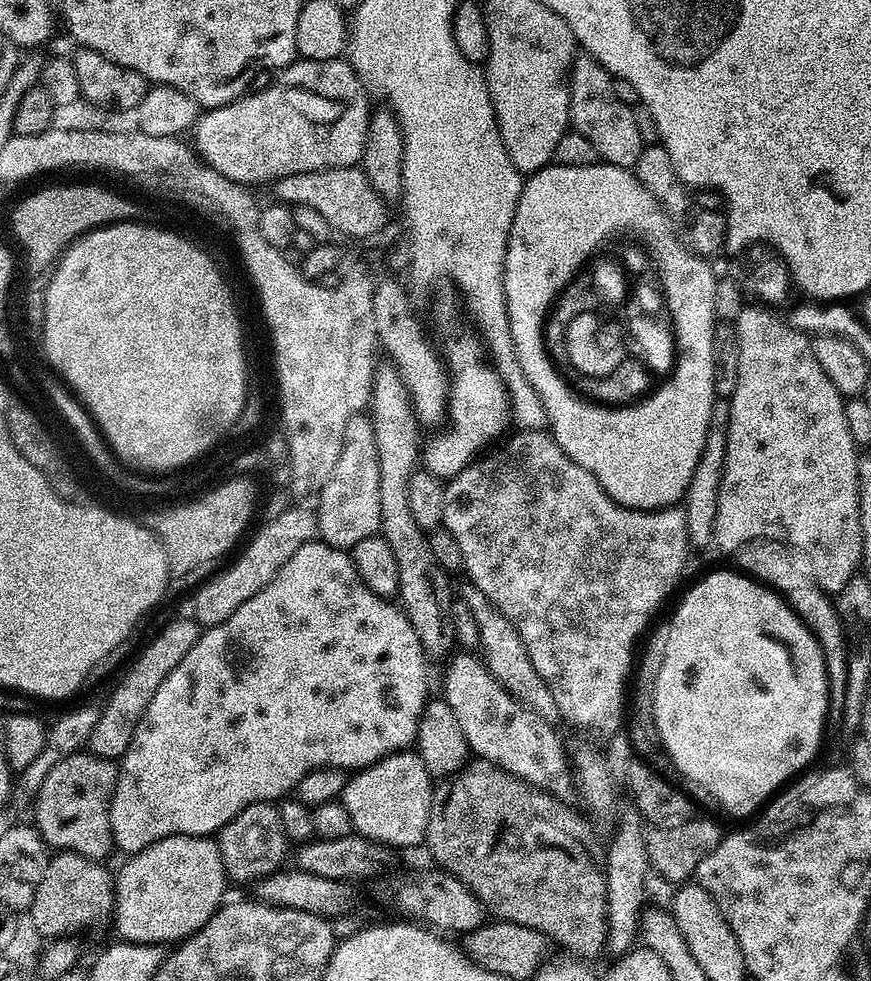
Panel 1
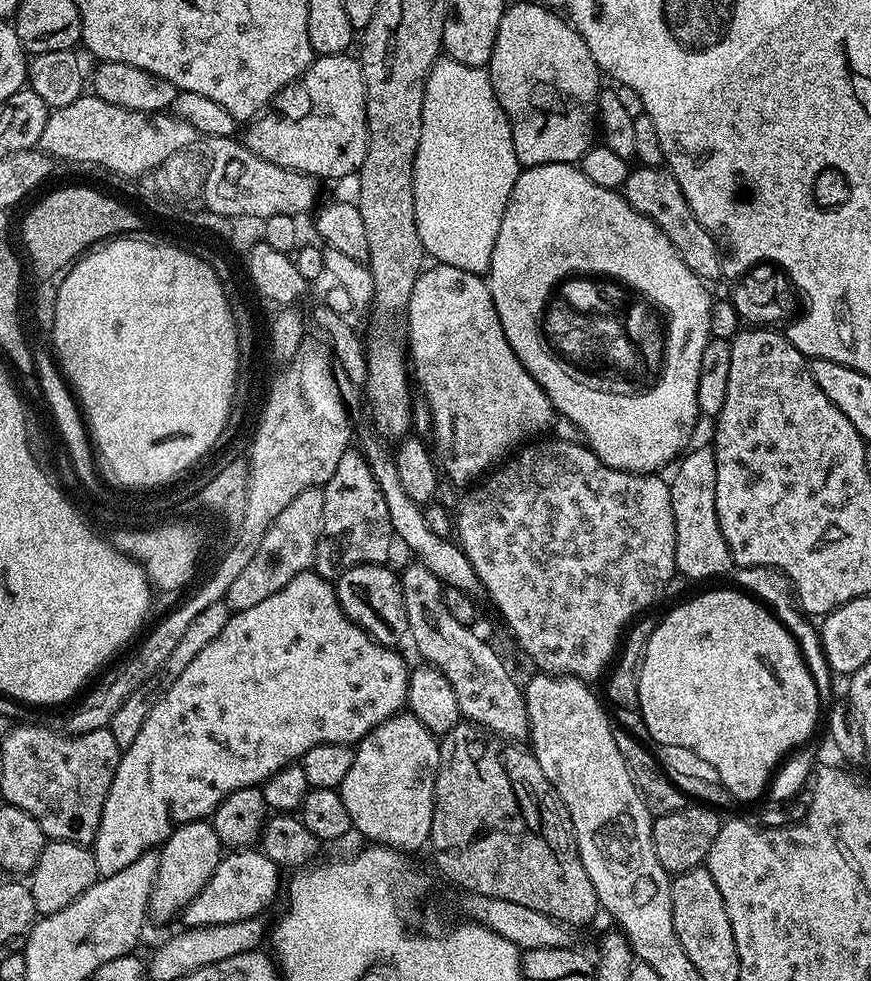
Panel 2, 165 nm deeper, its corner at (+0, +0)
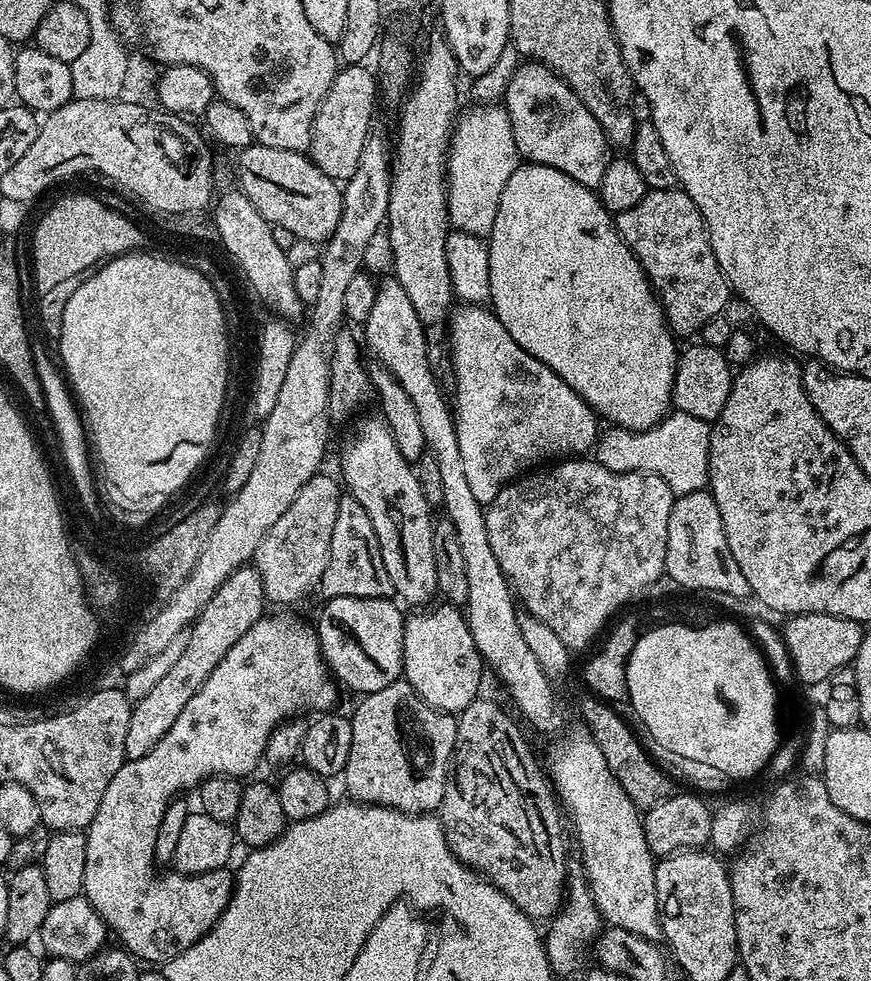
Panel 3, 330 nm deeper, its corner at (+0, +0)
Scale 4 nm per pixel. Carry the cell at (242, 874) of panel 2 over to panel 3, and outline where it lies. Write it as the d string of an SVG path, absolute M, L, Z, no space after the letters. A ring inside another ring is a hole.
M265 614L261 616L258 622L254 622L254 626L250 626L250 630L246 630L246 634L242 634L242 638L238 638L238 642L234 642L234 646L230 646L226 658L222 658L222 662L218 662L218 666L214 666L214 674L210 674L210 678L206 678L206 682L202 682L198 694L194 694L194 698L190 698L190 702L186 702L182 714L178 714L178 719L174 721L174 726L170 726L170 730L166 730L162 742L158 742L158 746L154 746L154 750L150 750L150 754L145 754L142 758L125 760L123 766L118 770L118 774L114 774L114 778L110 778L110 786L106 786L106 794L102 794L102 802L98 805L98 814L94 814L90 826L86 829L86 878L84 879L82 895L84 899L90 902L90 906L94 906L94 910L98 910L98 914L108 925L109 933L121 940L117 941L122 945L125 952L131 954L137 961L149 960L152 963L149 965L163 965L165 960L182 954L182 950L186 950L194 942L198 942L198 938L202 938L208 933L216 925L218 918L224 913L232 897L234 876L227 867L219 868L217 872L203 872L197 876L185 876L184 873L175 870L161 871L164 872L161 876L155 872L155 870L157 871L154 867L156 864L156 835L158 834L158 826L161 825L161 818L165 816L168 801L184 794L187 788L195 789L208 776L244 778L247 772L255 770L256 763L259 762L260 764L265 759L264 751L267 740L281 721L299 717L306 713L304 711L307 708L320 708L316 710L335 709L332 707L336 704L336 688L338 689L337 681L321 655L320 639L316 636L315 627L309 621L307 624L306 621L299 620L296 616Z

